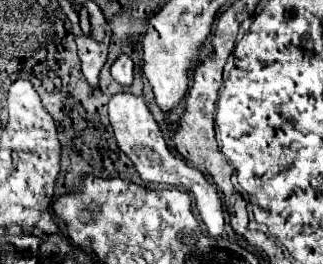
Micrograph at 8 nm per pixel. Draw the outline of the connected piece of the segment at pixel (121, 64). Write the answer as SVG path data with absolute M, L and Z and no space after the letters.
M121 54L113 66L111 66L111 76L121 84L121 86L131 86L133 82L133 62L127 54Z

